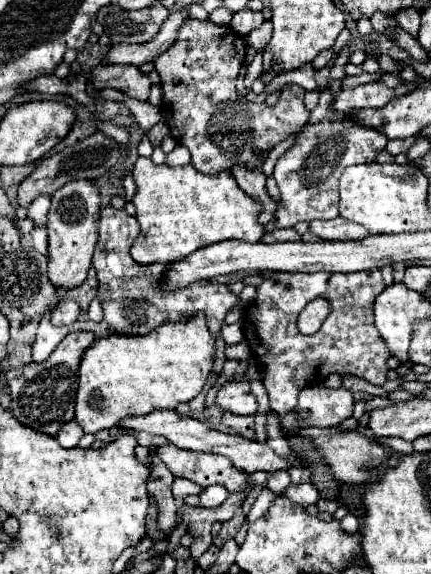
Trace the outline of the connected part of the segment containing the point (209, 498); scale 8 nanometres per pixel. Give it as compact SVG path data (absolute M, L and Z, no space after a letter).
M213 485L213 487L203 489L203 493L199 493L199 503L201 503L201 507L217 507L227 499L227 495L229 493L225 491L225 487Z

